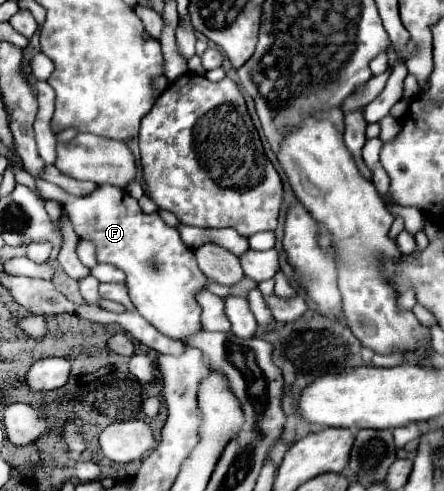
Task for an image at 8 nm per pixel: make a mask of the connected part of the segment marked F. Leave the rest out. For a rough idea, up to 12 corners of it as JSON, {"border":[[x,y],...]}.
{"border":[[122,188],[54,194],[98,262],[126,274],[140,316],[182,340],[208,278],[178,230]]}

